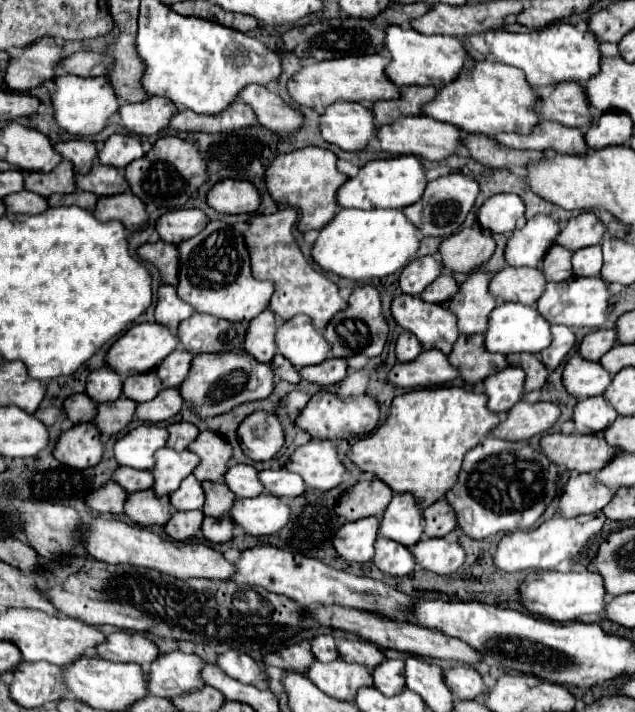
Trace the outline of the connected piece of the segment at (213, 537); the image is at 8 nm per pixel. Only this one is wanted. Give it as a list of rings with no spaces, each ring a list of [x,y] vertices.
[[[222,514],[218,518],[210,518],[210,516],[204,516],[202,520],[202,534],[208,542],[216,542],[216,544],[222,544],[222,542],[228,542],[232,540],[232,528],[234,528],[234,522],[230,520],[228,514]]]

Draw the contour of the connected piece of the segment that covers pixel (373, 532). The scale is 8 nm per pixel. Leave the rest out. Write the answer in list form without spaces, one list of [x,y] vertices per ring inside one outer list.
[[[362,518],[346,522],[334,534],[334,550],[346,562],[368,562],[374,556],[374,542],[378,540],[378,518]]]

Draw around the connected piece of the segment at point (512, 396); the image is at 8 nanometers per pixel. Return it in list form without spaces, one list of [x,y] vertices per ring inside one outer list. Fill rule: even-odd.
[[[506,366],[504,370],[488,376],[484,380],[484,392],[488,396],[486,406],[494,414],[506,414],[522,398],[522,392],[524,392],[522,368]]]

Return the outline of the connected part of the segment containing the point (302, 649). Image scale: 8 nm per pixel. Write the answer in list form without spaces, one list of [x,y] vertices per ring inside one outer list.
[[[304,640],[304,642],[296,644],[296,646],[290,646],[290,648],[284,648],[284,650],[276,652],[276,654],[268,654],[264,658],[264,664],[266,666],[276,666],[276,668],[280,668],[284,672],[292,670],[292,672],[298,672],[298,674],[306,674],[314,660],[316,658],[314,658],[314,654],[310,650],[310,644]]]

